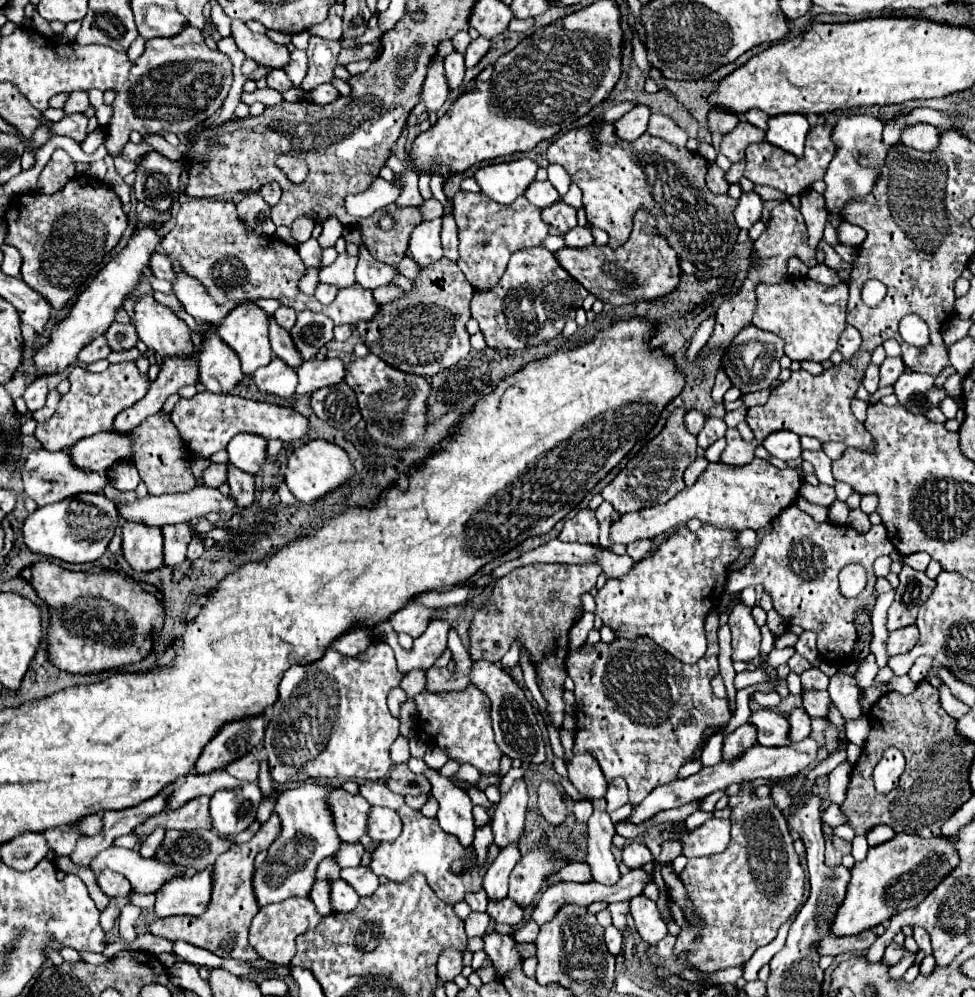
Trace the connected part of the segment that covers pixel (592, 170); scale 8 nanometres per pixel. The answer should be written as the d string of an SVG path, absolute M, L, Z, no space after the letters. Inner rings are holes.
M590 123L562 135L548 147L548 161L560 163L582 191L582 203L590 225L608 233L608 247L624 245L632 231L634 213L644 207L654 213L658 229L680 259L704 263L714 257L726 257L738 235L738 225L732 217L736 199L714 195L706 187L706 159L676 147L660 137L644 133L636 141L622 141L614 133L612 123ZM592 137L596 145L592 145Z

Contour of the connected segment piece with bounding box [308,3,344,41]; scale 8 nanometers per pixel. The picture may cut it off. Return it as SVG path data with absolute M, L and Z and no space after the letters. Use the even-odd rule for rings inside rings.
M334 3L328 17L326 17L326 21L322 21L318 25L310 25L308 33L314 35L314 37L328 39L328 41L342 39L342 13L344 13L342 3Z

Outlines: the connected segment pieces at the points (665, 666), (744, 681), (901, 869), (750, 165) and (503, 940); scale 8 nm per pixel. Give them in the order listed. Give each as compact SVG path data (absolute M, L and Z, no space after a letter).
M712 611L712 613L706 617L708 651L706 651L706 655L704 655L700 661L696 661L694 665L684 665L684 663L676 661L670 653L664 653L664 649L660 649L660 645L656 645L654 641L648 641L648 637L640 637L640 639L636 639L636 641L616 639L616 641L612 641L610 645L606 645L606 643L600 641L600 643L592 645L592 647L584 647L584 649L572 651L572 653L568 655L568 659L566 659L568 677L570 677L570 679L574 681L574 685L576 685L576 689L574 689L574 693L576 693L576 735L574 735L576 743L574 743L574 753L584 753L584 751L592 753L592 755L598 759L598 763L600 763L600 767L602 767L602 773L606 775L608 781L612 781L612 779L618 777L618 775L624 777L626 783L628 783L628 789L630 789L630 803L632 803L632 805L638 805L638 803L640 803L652 789L656 789L658 785L666 785L666 783L674 781L678 769L680 769L686 761L690 761L692 753L694 753L696 747L700 745L700 737L702 737L704 729L706 729L706 727L726 725L726 723L730 721L730 717L732 717L726 699L718 699L718 697L712 693L712 689L710 689L710 681L712 681L712 677L718 673L718 627L720 627L720 625L718 625L718 613Z
M754 669L754 671L742 671L736 675L734 679L734 687L736 689L744 689L748 685L756 685L756 683L762 683L766 681L766 675L760 671L760 669Z
M896 835L882 845L870 847L868 857L850 869L852 877L846 897L832 921L832 935L858 935L884 923L898 911L920 905L924 897L932 891L932 887L936 887L956 865L958 857L952 849L952 839L946 837L922 839L910 835Z
M818 123L808 131L805 142L805 154L802 157L796 157L776 145L770 145L768 141L752 143L746 149L746 171L744 177L750 179L756 185L770 185L788 197L792 195L802 195L810 189L810 185L818 179L824 179L824 173L836 155L836 143L832 141L832 127L826 123Z
M490 933L484 935L484 953L498 969L498 979L508 973L508 969L514 969L520 963L520 957L516 957L516 941L512 935L500 935Z

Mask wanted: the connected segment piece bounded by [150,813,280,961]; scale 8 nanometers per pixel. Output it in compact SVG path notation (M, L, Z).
M276 813L270 815L270 819L260 827L260 831L242 845L232 845L226 853L222 853L216 863L212 865L212 895L208 909L200 917L166 917L156 919L150 923L150 933L164 937L168 941L184 939L186 943L192 943L196 947L208 949L210 953L224 957L224 959L238 959L238 961L254 961L260 959L256 949L248 943L248 929L252 917L258 913L256 899L252 899L252 873L254 873L254 857L258 851L268 849L268 845L276 839L276 833L280 833L280 821Z

